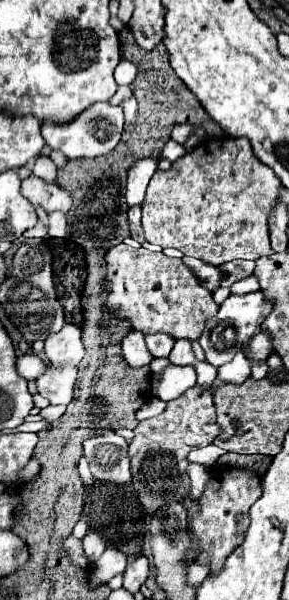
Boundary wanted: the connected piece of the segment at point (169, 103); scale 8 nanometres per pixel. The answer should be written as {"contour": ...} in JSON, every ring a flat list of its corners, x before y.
{"contour":[[128,30,120,32,120,40,124,42,124,48,126,48,124,58,138,66,138,76,132,82,132,92,138,100,138,118,134,124,124,128,122,140,110,154,94,160,68,160,66,166,58,170,58,178,56,178,56,184,68,190,74,200,74,206,68,212,68,224,70,224,70,232,80,232,76,234,78,246,106,244,106,248,110,248,112,244,118,244,120,240,130,236,128,218,126,218,128,204,124,200,126,174,134,162,142,158,160,156,162,146,170,140,170,132,176,124,202,126,202,130,206,132,206,138,224,136,220,126,206,114,206,110,200,108,200,102,196,100,196,96,174,74,170,66,170,56,164,44,160,44,152,52,146,52,136,44,134,36]]}

